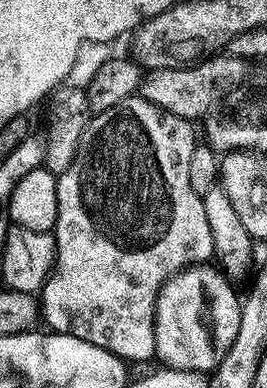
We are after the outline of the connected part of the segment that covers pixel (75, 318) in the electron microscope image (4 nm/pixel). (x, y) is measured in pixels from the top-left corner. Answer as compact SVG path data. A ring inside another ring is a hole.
M139 95L122 97L114 100L110 109L101 114L90 116L85 122L85 130L79 139L79 147L71 167L57 177L59 191L59 215L55 236L57 239L57 260L55 271L50 273L39 293L39 305L43 310L43 317L49 320L48 328L58 333L70 333L87 343L95 343L95 347L103 347L126 363L132 361L153 361L157 348L155 347L155 331L153 330L153 316L157 306L157 292L165 286L170 277L188 269L194 263L205 263L213 257L211 243L211 227L207 227L207 214L203 212L201 196L191 191L191 179L187 175L187 163L191 163L191 151L195 144L193 138L194 126L187 119L179 115L171 115L171 111L163 111L155 107L147 99Z

